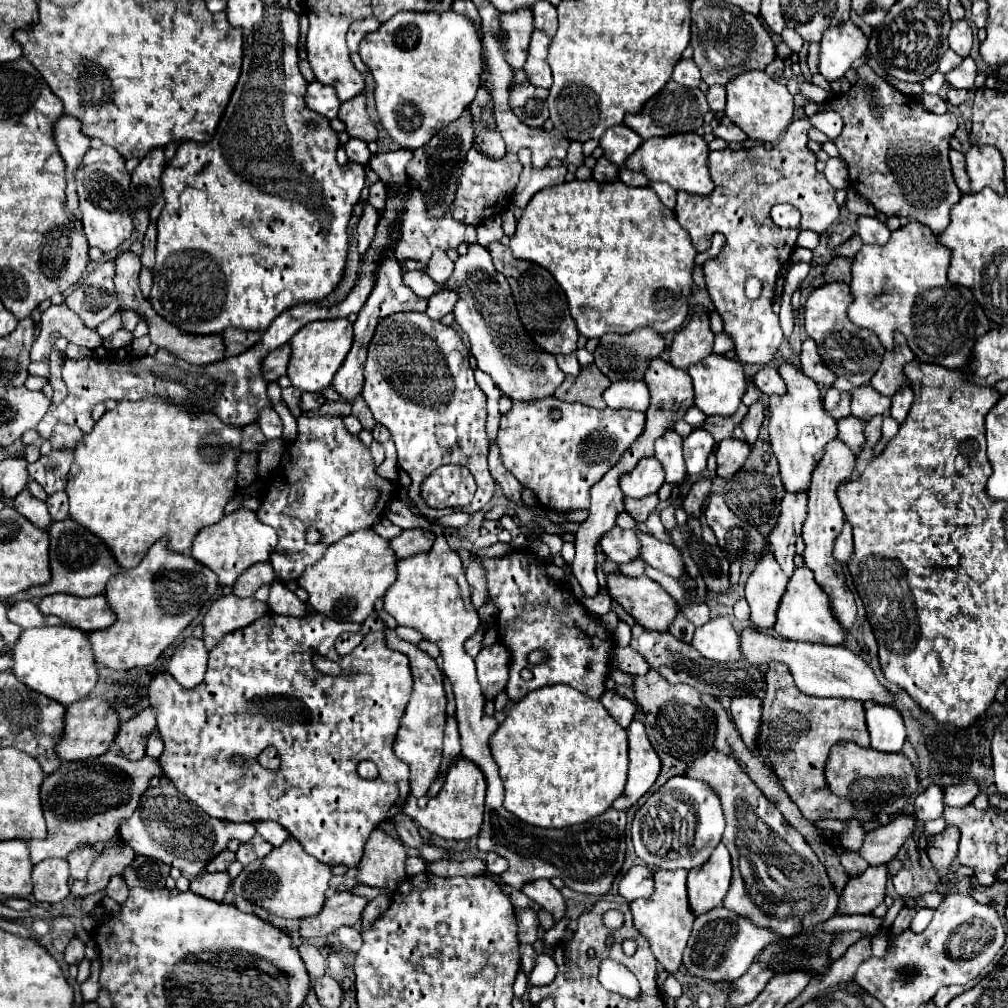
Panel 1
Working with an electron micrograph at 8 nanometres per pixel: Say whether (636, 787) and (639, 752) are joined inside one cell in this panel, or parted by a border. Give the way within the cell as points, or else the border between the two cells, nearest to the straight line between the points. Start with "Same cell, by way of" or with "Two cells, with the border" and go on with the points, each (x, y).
Same cell, by way of (633, 770)

